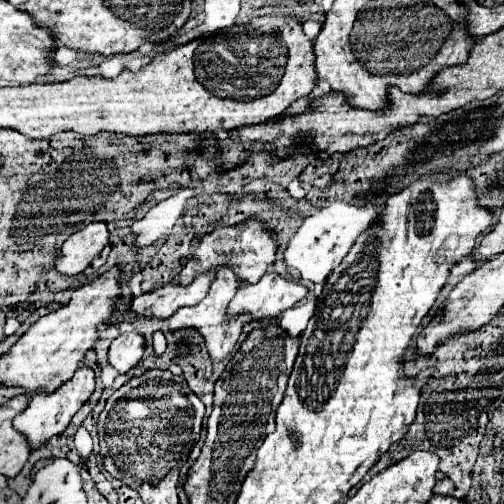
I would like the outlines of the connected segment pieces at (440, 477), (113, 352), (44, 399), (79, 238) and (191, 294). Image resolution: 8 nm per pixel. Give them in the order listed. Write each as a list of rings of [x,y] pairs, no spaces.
[[[437,472],[437,484],[435,484],[435,494],[453,494],[455,486],[453,482],[443,474],[443,472]]]
[[[123,332],[119,338],[113,340],[109,348],[109,364],[117,370],[117,374],[125,374],[139,364],[143,352],[145,352],[145,338],[139,336],[137,332]]]
[[[81,366],[73,378],[69,382],[65,382],[57,392],[53,394],[35,394],[29,400],[29,406],[25,412],[17,414],[17,418],[13,418],[13,428],[25,436],[27,444],[31,450],[37,450],[39,446],[43,446],[45,442],[49,442],[53,436],[61,436],[65,434],[71,418],[77,414],[77,410],[91,398],[95,390],[95,374],[91,368]]]
[[[93,222],[93,224],[85,226],[83,230],[71,234],[63,242],[59,256],[55,258],[57,272],[67,274],[67,276],[81,274],[93,262],[93,258],[101,254],[101,250],[107,244],[109,244],[107,224]]]
[[[209,270],[191,282],[191,286],[179,286],[177,282],[155,288],[143,296],[133,298],[131,310],[135,316],[147,318],[169,318],[183,306],[195,306],[207,294],[211,282],[215,280],[217,270]]]

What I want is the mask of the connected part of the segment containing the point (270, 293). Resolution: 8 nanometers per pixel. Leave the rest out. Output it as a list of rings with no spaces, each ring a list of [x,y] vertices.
[[[265,274],[253,286],[241,286],[227,308],[227,320],[249,314],[249,320],[279,318],[281,312],[293,308],[307,296],[307,288],[295,280],[285,280],[279,274]]]

